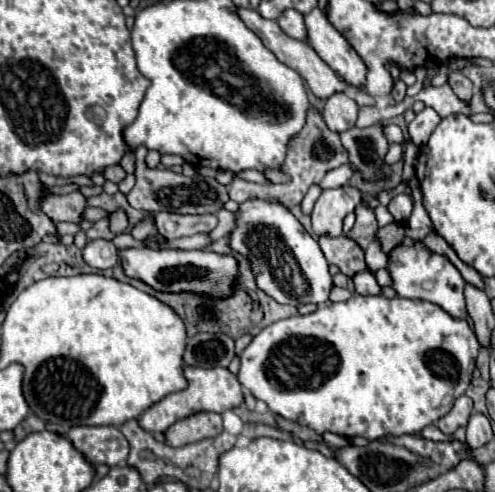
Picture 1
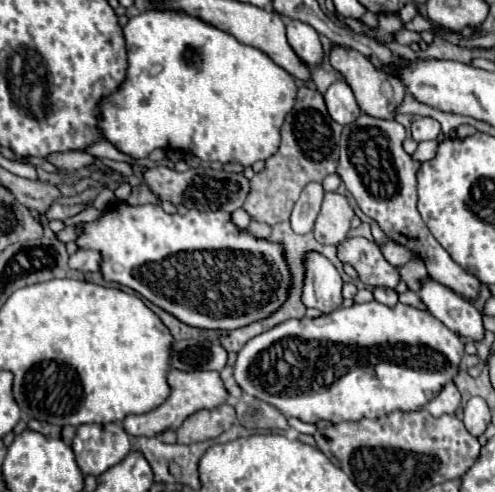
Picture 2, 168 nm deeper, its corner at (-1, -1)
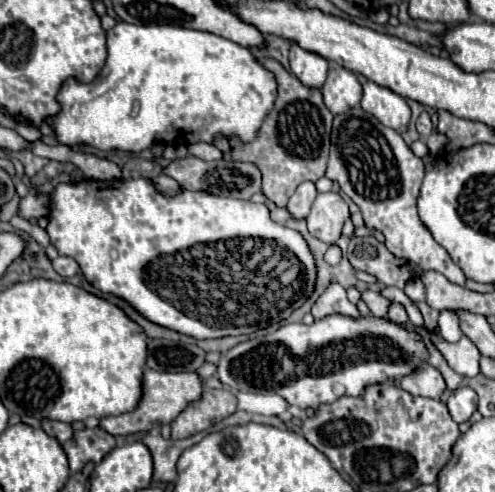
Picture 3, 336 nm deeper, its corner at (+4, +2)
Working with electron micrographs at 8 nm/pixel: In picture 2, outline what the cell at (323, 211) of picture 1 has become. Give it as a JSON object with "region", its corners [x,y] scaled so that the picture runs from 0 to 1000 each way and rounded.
{"region":[[[657,392],[653,421],[636,449],[636,486],[657,498],[689,494],[705,474],[713,425],[705,404],[685,392]]]}

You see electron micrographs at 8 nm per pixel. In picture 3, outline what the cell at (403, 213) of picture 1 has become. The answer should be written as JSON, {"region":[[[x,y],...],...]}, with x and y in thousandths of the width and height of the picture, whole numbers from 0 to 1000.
{"region":[[[727,215],[707,228],[679,232],[659,358],[679,366],[691,390],[703,394],[727,423],[739,463],[756,463],[776,476],[780,504],[796,520],[832,528],[853,549],[881,549],[909,573],[937,581],[937,553],[913,533],[905,512],[877,488],[844,439],[840,407],[857,362],[857,333],[844,317],[836,317],[800,264],[780,260],[764,240],[739,232]]]}

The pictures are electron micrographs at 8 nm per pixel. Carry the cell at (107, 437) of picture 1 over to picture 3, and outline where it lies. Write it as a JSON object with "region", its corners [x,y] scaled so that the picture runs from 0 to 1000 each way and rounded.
{"region":[[[198,866],[149,878],[149,886],[125,902],[141,959],[162,959],[186,935],[202,939],[230,907],[234,890]]]}

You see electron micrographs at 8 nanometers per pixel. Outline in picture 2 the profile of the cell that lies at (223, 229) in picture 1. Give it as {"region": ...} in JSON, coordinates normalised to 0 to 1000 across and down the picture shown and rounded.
{"region":[[[616,173],[604,177],[600,209],[568,258],[564,307],[547,315],[535,327],[535,343],[515,352],[515,360],[503,368],[507,388],[491,413],[503,441],[539,457],[580,449],[612,380],[628,368],[648,372],[661,356],[677,352],[685,327],[685,274],[689,258],[681,250],[665,250],[665,230],[648,189]]]}

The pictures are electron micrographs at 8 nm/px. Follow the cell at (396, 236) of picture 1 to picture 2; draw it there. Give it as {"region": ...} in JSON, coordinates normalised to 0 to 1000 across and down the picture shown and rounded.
{"region":[[[830,530],[806,545],[810,569],[824,585],[836,593],[846,591],[851,571],[865,561],[861,541],[855,530]]]}

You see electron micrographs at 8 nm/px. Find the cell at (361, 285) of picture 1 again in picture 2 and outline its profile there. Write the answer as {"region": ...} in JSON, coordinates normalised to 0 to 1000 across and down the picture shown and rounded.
{"region":[[[758,583],[754,604],[758,604],[758,612],[766,612],[774,620],[786,620],[786,624],[794,624],[802,616],[802,596],[786,583]]]}

